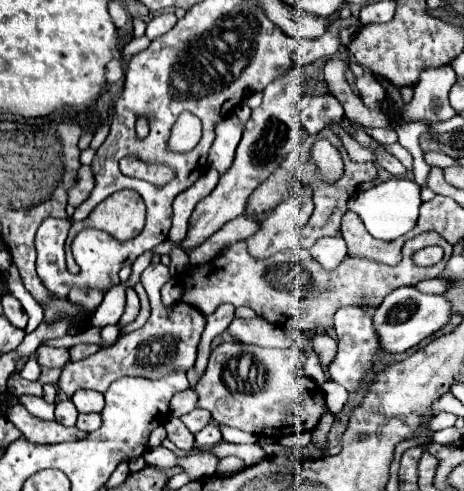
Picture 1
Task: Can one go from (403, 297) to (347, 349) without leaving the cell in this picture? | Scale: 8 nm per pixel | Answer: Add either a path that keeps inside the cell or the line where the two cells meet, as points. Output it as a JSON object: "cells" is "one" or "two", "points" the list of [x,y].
{"cells":"two","points":[[372,310],[373,323],[377,335],[380,339],[381,352]]}

